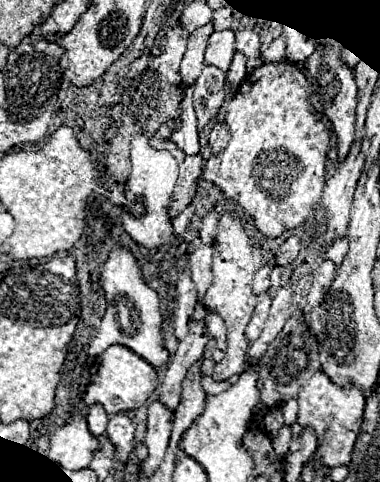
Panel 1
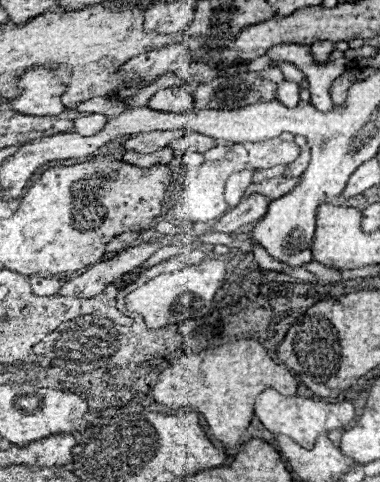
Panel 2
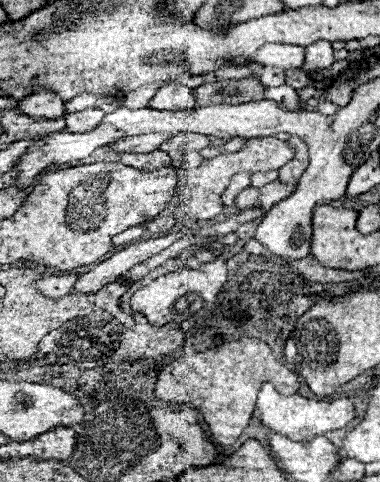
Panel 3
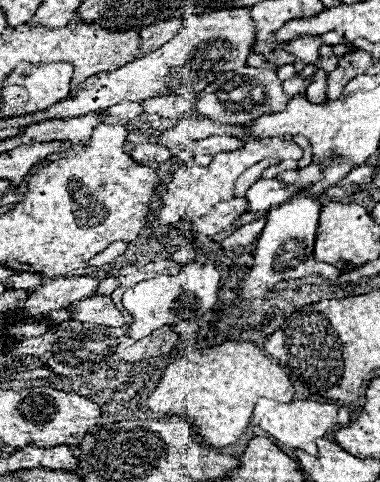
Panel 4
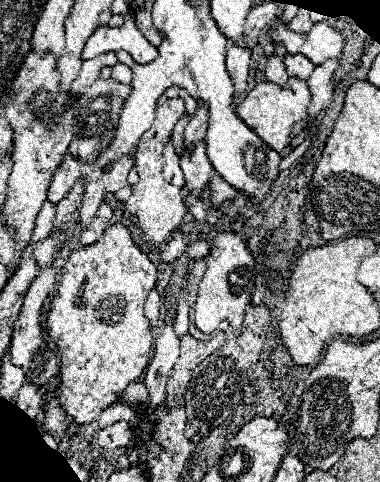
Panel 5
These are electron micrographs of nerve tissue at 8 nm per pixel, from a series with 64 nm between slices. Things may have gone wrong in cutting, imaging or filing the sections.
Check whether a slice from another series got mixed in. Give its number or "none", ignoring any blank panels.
none

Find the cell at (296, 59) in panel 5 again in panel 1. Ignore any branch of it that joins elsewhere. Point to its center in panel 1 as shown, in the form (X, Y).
(96, 419)

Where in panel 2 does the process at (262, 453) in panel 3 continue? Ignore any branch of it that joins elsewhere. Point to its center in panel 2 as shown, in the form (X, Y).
(257, 478)

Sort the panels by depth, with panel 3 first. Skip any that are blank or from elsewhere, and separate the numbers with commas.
3, 2, 5, 4, 1

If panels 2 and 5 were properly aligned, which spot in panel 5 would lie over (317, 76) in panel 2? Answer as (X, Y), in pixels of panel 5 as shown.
(128, 42)

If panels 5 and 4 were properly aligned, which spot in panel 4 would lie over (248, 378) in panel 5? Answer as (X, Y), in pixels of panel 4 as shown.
(111, 367)

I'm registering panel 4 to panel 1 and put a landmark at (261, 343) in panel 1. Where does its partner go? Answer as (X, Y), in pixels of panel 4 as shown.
(246, 130)

